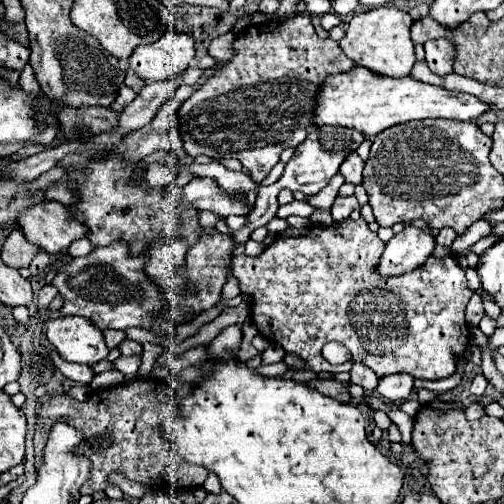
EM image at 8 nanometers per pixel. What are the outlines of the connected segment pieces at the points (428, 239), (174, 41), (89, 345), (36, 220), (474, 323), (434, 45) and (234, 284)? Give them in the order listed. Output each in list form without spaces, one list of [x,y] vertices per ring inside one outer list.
[[[406,225],[384,247],[376,271],[384,277],[404,275],[420,267],[434,251],[434,237],[422,229]]]
[[[166,31],[156,43],[136,47],[130,67],[144,81],[164,81],[184,73],[194,55],[196,49],[190,35]]]
[[[58,317],[48,321],[46,337],[68,363],[92,367],[108,355],[102,331],[84,317]]]
[[[42,201],[18,217],[26,239],[50,255],[64,253],[74,241],[88,235],[88,227],[78,221],[72,207],[58,201]]]
[[[477,292],[472,295],[465,311],[466,322],[471,327],[477,327],[485,314],[481,295]]]
[[[436,39],[436,41],[426,41],[426,63],[432,73],[436,75],[448,75],[452,73],[452,63],[454,63],[454,45],[446,39]]]
[[[228,273],[228,281],[222,289],[222,301],[228,301],[228,299],[234,299],[240,295],[240,289],[238,289],[238,281]]]

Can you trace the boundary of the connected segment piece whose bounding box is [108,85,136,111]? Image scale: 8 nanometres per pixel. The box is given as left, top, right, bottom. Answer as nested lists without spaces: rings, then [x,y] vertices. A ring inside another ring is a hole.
[[[120,87],[120,93],[118,93],[118,97],[116,97],[116,101],[108,107],[108,109],[116,109],[116,111],[120,111],[120,109],[124,109],[132,99],[136,97],[136,93],[130,89],[130,87]]]

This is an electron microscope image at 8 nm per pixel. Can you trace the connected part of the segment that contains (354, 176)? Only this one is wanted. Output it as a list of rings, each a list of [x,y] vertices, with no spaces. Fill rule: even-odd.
[[[350,153],[346,161],[340,165],[340,173],[344,175],[344,181],[350,185],[362,183],[362,169],[364,169],[364,161],[358,157],[358,153]]]

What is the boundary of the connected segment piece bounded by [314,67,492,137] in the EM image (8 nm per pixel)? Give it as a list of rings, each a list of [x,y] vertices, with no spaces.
[[[354,67],[348,73],[330,77],[320,95],[316,107],[316,125],[342,125],[352,127],[364,133],[366,137],[374,137],[380,131],[408,123],[416,119],[452,119],[452,121],[476,121],[492,105],[480,101],[480,97],[472,97],[470,93],[452,93],[450,89],[440,89],[436,85],[428,85],[424,81],[416,81],[414,77],[380,77],[380,73],[372,73],[364,67]]]

